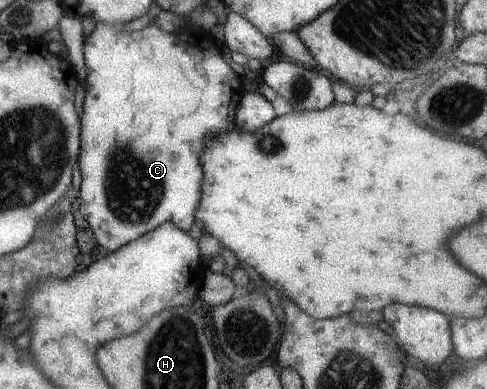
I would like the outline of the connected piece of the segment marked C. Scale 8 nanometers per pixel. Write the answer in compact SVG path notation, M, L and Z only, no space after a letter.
M94 23L94 29L85 40L82 39L82 55L86 63L86 91L82 105L82 131L80 131L80 155L78 155L78 167L81 173L79 191L80 205L78 211L83 219L88 223L96 244L104 247L109 252L113 252L125 243L135 240L146 232L156 229L160 224L168 222L180 230L188 232L193 224L193 211L196 207L201 192L202 172L199 164L199 151L205 146L208 138L213 138L218 134L225 134L235 127L234 112L235 101L232 99L234 93L239 93L238 83L240 79L222 58L222 47L210 41L210 37L202 37L200 43L189 42L176 33L168 33L160 28L149 25L140 30L123 31L124 23Z

